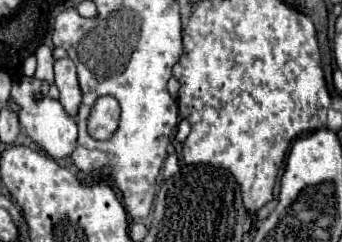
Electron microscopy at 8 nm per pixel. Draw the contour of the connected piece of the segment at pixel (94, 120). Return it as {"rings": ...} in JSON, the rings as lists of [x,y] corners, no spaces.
{"rings":[[[112,96],[98,98],[88,120],[90,136],[96,140],[108,140],[118,128],[118,118],[120,118],[120,106],[117,100]]]}

